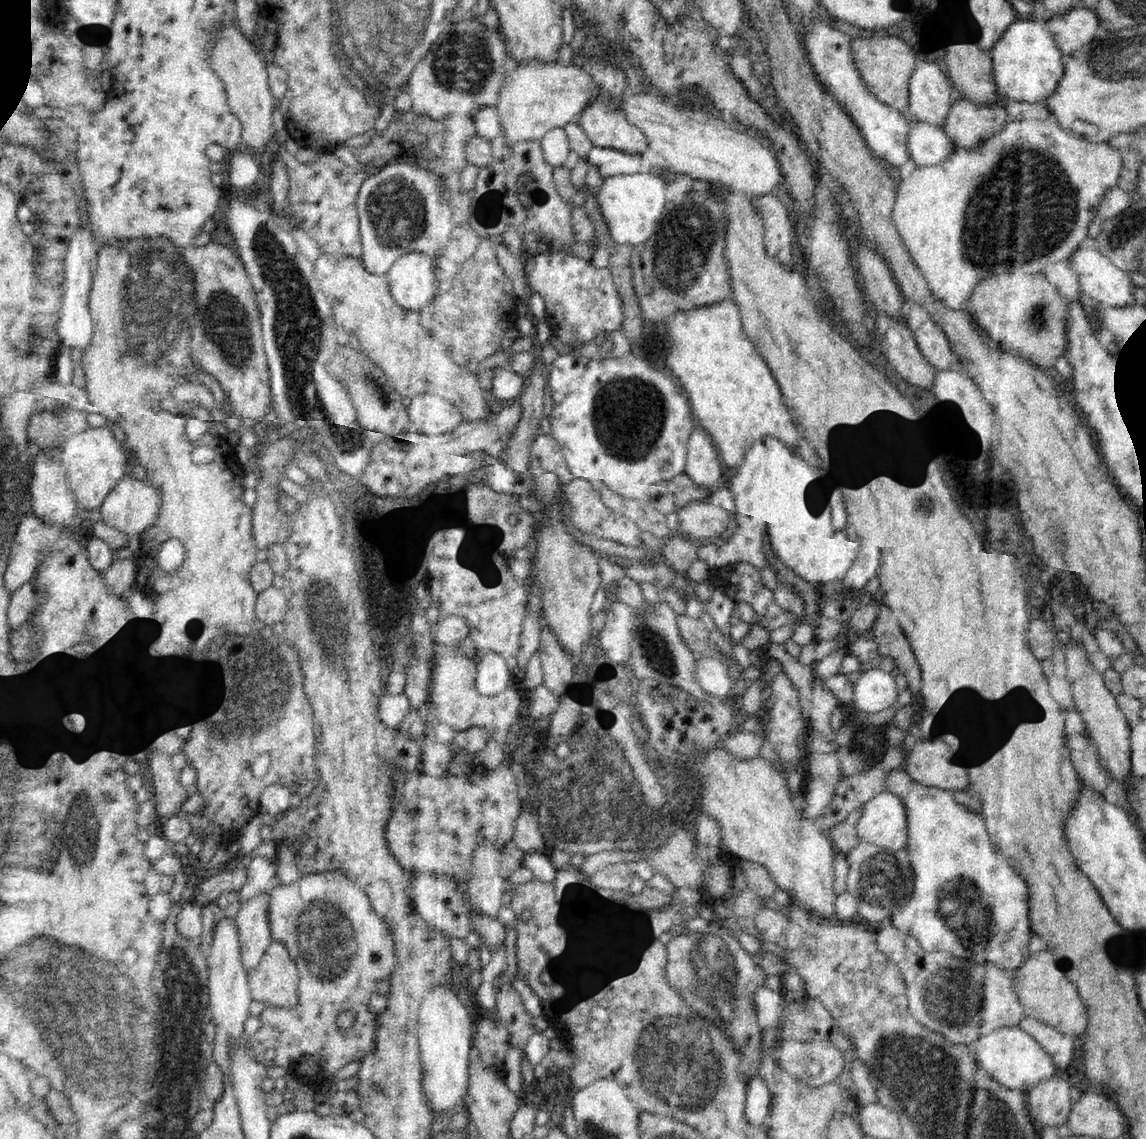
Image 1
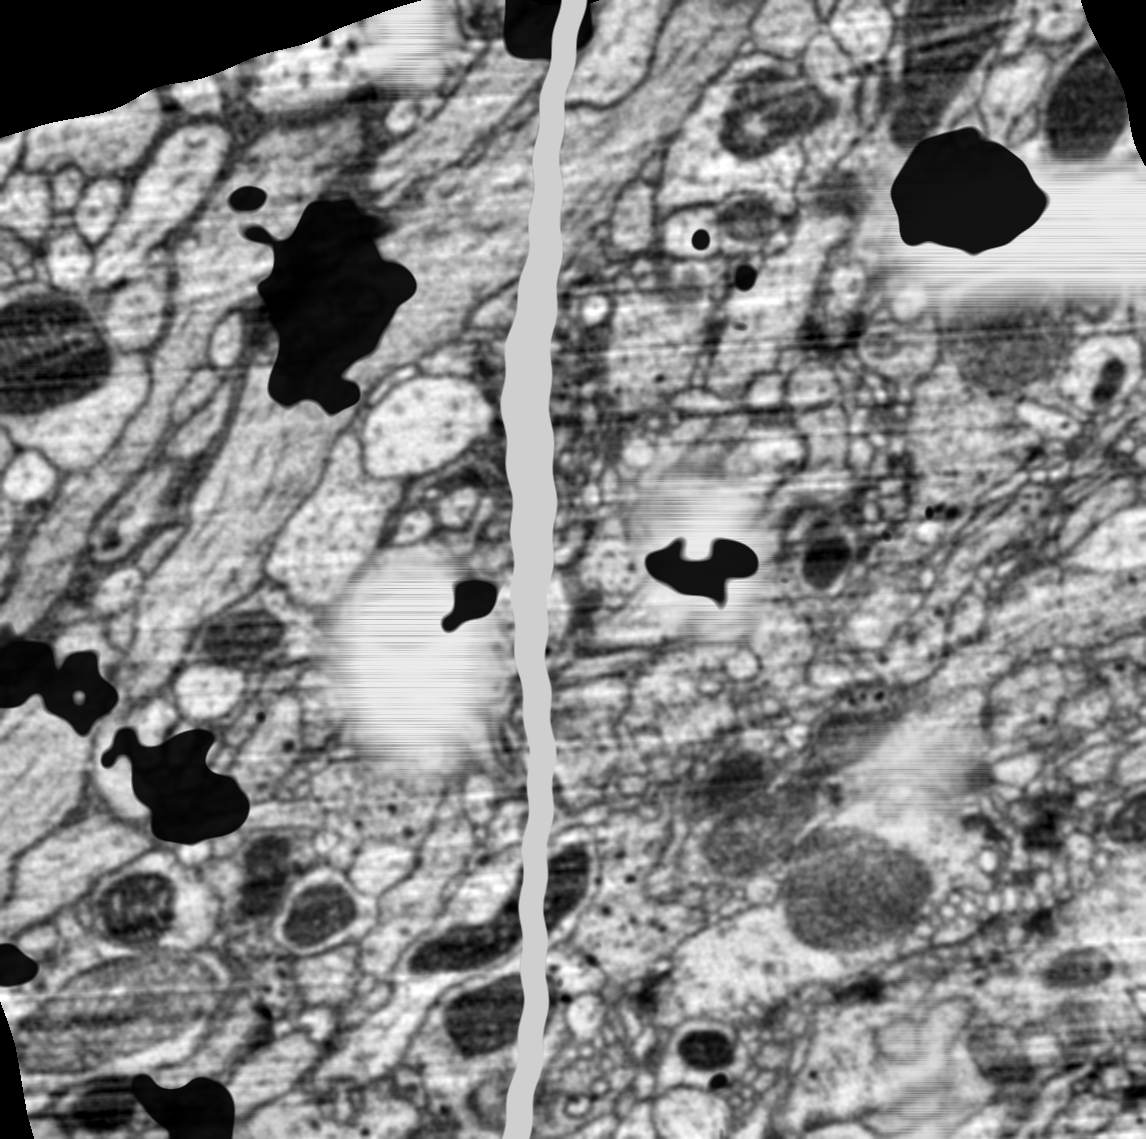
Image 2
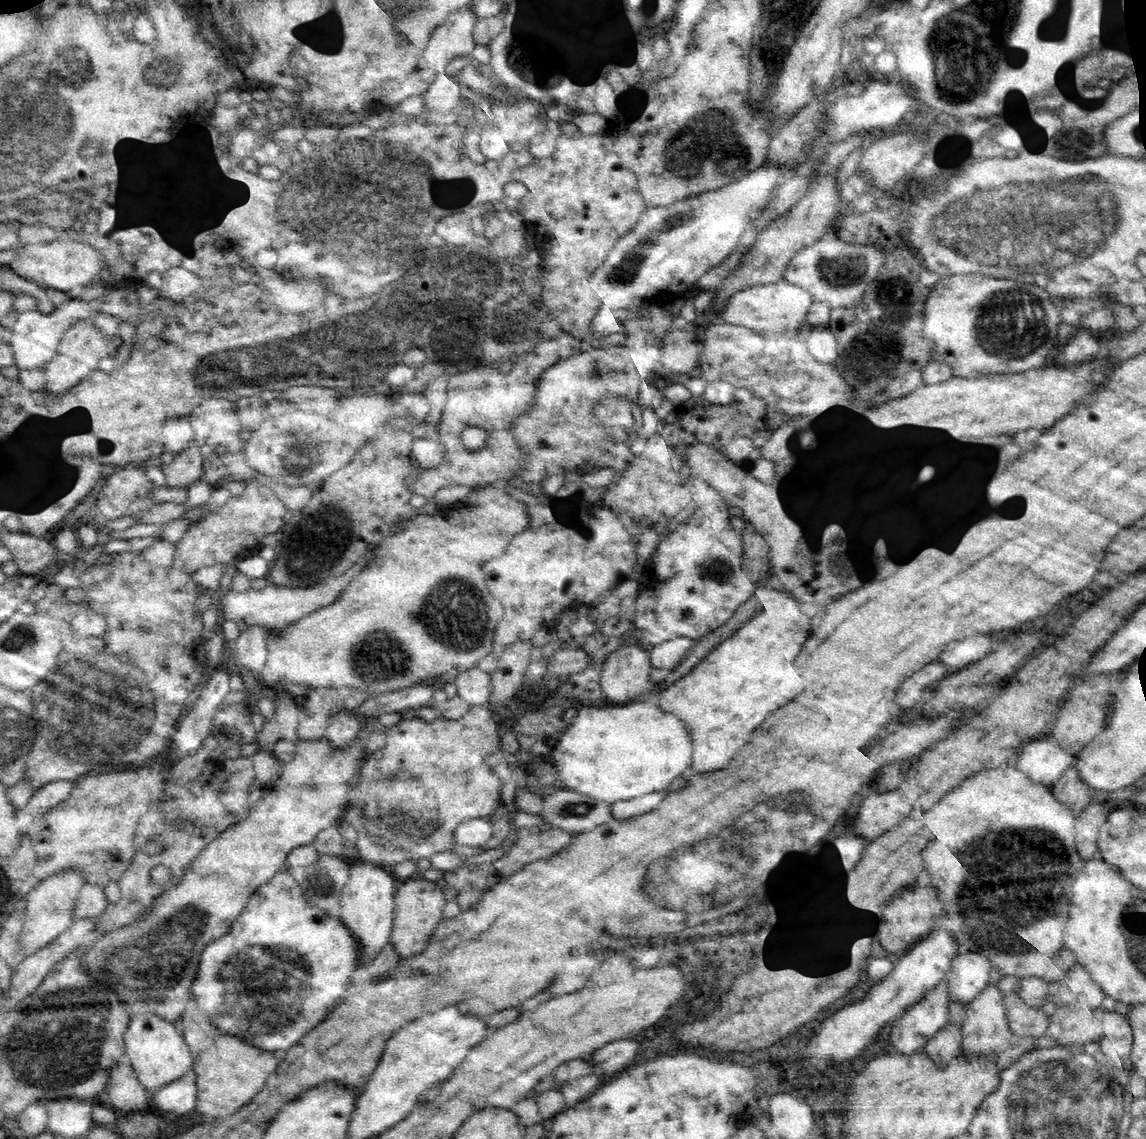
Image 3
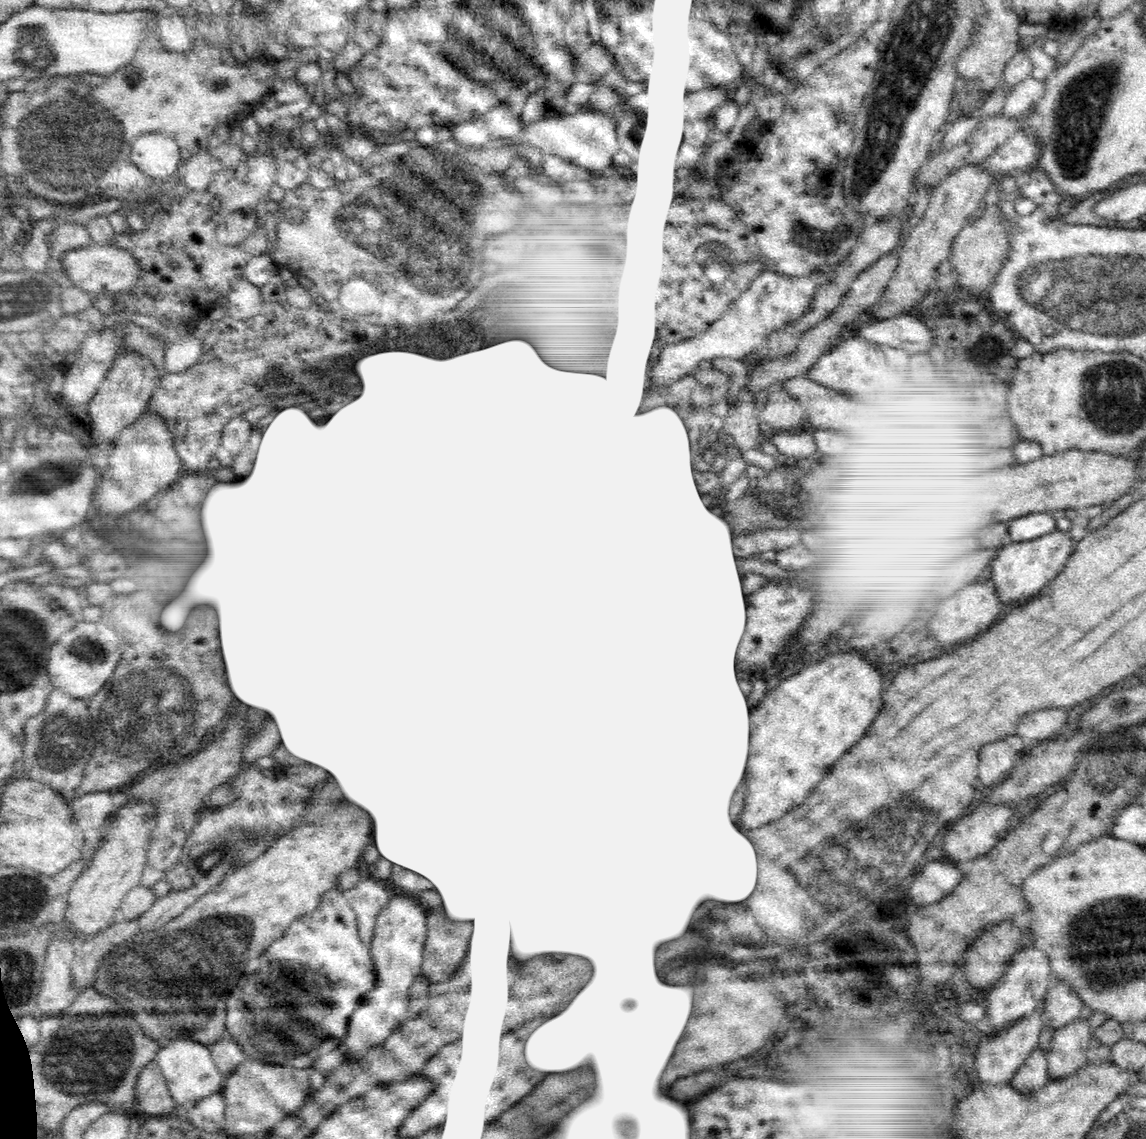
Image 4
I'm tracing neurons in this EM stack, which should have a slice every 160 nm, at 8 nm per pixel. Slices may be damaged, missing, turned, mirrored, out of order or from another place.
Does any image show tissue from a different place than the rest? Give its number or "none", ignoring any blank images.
none

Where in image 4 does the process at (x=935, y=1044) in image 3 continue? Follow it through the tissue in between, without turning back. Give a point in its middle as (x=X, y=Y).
(x=1033, y=1075)

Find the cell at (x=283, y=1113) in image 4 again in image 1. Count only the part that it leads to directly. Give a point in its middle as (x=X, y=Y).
(x=1047, y=995)

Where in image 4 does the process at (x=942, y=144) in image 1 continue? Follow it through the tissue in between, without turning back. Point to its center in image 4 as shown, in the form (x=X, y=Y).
(x=1135, y=824)

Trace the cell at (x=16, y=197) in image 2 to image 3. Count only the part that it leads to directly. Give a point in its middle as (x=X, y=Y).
(x=986, y=1032)

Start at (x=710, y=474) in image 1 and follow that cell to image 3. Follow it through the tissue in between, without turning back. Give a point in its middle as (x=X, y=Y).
(x=669, y=655)

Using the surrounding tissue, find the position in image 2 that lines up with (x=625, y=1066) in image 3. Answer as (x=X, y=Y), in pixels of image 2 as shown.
(x=378, y=110)

